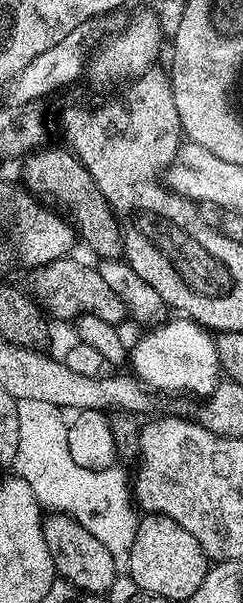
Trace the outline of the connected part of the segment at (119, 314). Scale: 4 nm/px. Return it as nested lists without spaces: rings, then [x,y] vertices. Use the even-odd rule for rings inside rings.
[[[64,258],[42,265],[35,276],[35,288],[39,291],[38,299],[42,305],[59,320],[74,321],[83,313],[91,313],[105,322],[122,325],[122,320],[128,319],[129,311],[125,302],[101,278],[98,267],[82,264],[79,260]]]

